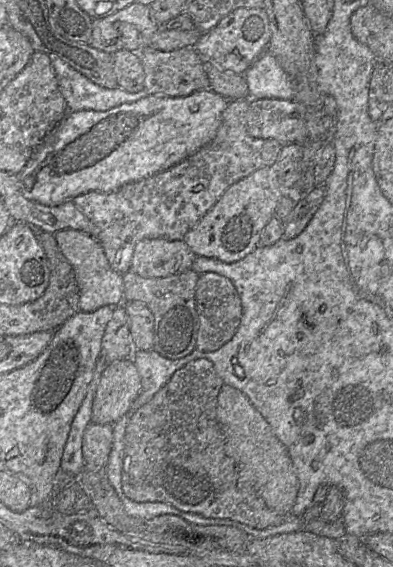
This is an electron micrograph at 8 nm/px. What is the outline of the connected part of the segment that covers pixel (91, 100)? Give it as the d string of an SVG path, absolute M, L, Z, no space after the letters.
M60 58L52 59L52 65L68 112L107 111L149 95L145 88L137 93L130 93L120 87L113 89L101 87Z

